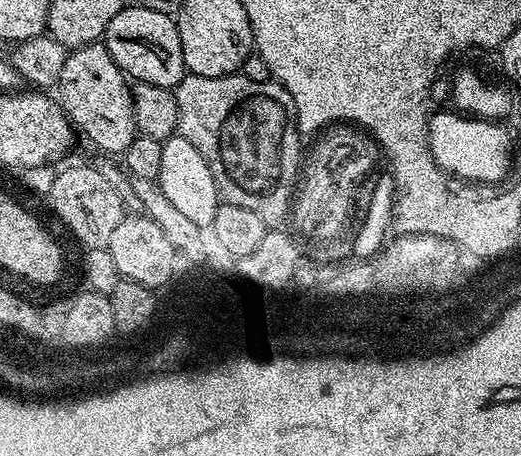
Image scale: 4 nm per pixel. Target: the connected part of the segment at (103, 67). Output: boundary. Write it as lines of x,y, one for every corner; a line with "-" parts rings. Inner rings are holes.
96,43
68,52
65,67
61,67
61,79
57,86
58,104
68,121
79,129
99,149
107,153
126,154
137,135
131,85
126,73
117,67
106,44

